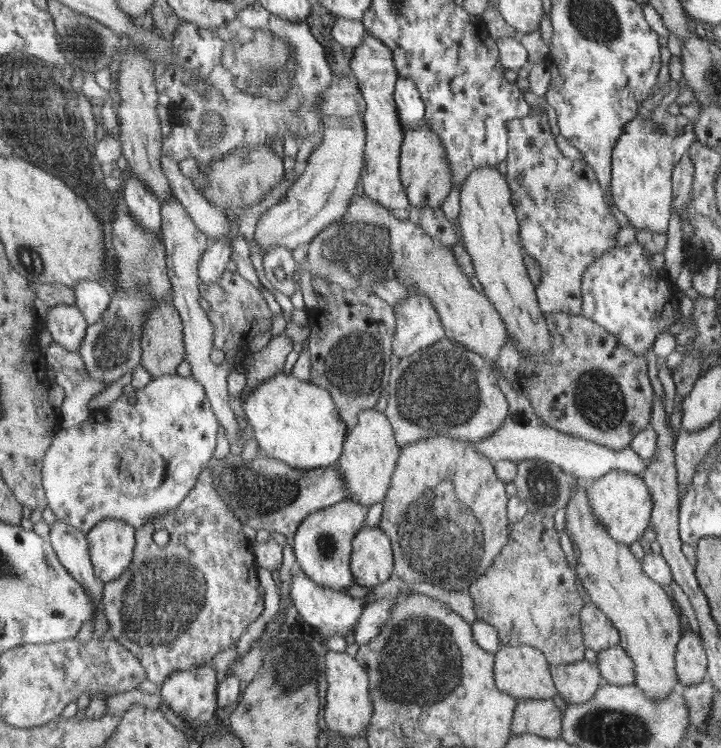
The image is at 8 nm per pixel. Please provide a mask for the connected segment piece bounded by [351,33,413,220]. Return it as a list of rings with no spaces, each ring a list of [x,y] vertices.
[[[367,33],[361,46],[354,49],[351,68],[359,78],[359,88],[366,101],[364,121],[367,128],[367,147],[365,168],[361,174],[363,193],[367,194],[373,202],[391,210],[397,219],[410,219],[413,205],[409,202],[407,190],[401,180],[401,153],[405,130],[395,100],[396,82],[400,76],[392,48],[389,48],[389,45],[379,37]]]

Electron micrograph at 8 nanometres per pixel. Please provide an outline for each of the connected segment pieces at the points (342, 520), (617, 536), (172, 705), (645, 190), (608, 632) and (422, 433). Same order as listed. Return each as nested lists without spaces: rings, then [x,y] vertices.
[[[349,499],[336,506],[328,507],[309,515],[304,522],[301,523],[295,536],[293,536],[293,550],[294,556],[296,557],[296,566],[305,570],[305,574],[317,584],[321,584],[321,586],[337,591],[345,591],[349,586],[353,586],[353,584],[356,583],[355,575],[353,575],[353,571],[351,571],[353,539],[355,539],[355,535],[366,526],[365,522],[367,522],[369,508],[369,506],[358,504],[357,502],[354,502],[354,500]]]
[[[621,469],[609,472],[603,478],[587,484],[587,495],[592,501],[593,513],[605,525],[607,533],[613,539],[630,545],[643,536],[645,528],[649,526],[649,516],[652,516],[653,501],[648,485],[641,479],[641,475]]]
[[[203,663],[193,669],[181,670],[165,679],[165,683],[159,689],[164,701],[165,709],[170,708],[175,715],[188,721],[195,722],[197,728],[203,728],[208,720],[215,716],[218,708],[218,684],[220,683],[217,669],[212,663]]]
[[[639,115],[625,125],[623,135],[613,149],[612,188],[614,204],[628,217],[635,229],[666,233],[671,202],[671,168],[675,167],[693,140],[691,120],[677,138],[663,134],[662,126]]]
[[[588,600],[581,612],[584,643],[587,648],[596,651],[619,646],[621,642],[620,629],[597,606]]]
[[[446,336],[432,347],[401,359],[391,370],[386,383],[388,404],[385,413],[392,421],[401,448],[431,436],[449,436],[476,443],[481,439],[493,437],[493,433],[503,427],[509,415],[507,394],[500,386],[498,375],[491,362],[472,351]]]

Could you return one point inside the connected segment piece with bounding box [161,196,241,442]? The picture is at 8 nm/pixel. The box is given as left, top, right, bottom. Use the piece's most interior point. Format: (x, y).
(186, 244)

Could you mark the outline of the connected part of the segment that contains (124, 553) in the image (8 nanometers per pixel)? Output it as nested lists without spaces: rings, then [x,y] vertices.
[[[107,519],[86,534],[97,578],[103,583],[121,577],[135,559],[136,528],[119,519]]]

